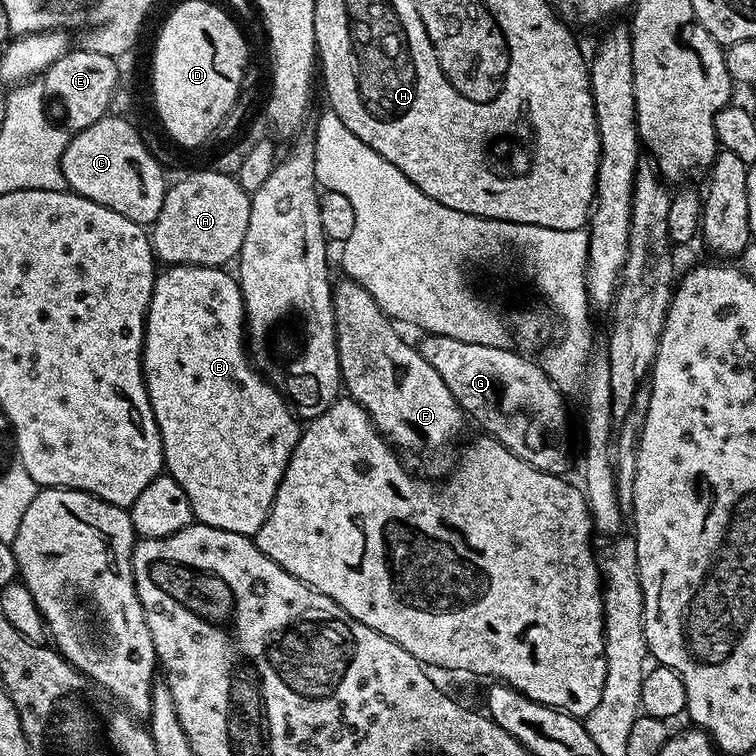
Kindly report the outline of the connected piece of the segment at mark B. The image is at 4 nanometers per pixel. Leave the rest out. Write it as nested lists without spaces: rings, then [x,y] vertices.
[[[173,264],[159,273],[152,287],[152,297],[148,307],[148,317],[144,323],[144,385],[150,398],[150,406],[154,410],[156,425],[160,431],[160,441],[164,451],[164,467],[167,475],[172,476],[186,490],[186,498],[190,498],[193,517],[206,526],[214,526],[218,530],[230,530],[234,534],[255,537],[256,532],[266,522],[269,510],[272,509],[274,494],[282,482],[282,474],[292,456],[294,446],[302,431],[301,421],[287,400],[280,395],[275,386],[268,383],[256,371],[249,353],[246,351],[246,317],[244,299],[240,293],[240,281],[223,267],[207,268],[201,264]]]

